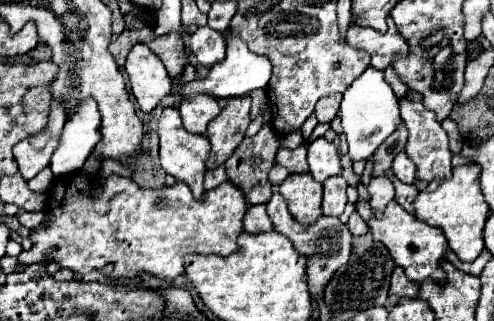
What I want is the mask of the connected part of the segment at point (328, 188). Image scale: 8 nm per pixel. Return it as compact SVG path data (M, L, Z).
M341 175L331 177L323 183L323 215L335 215L339 217L347 205L347 195L345 195L347 183Z

